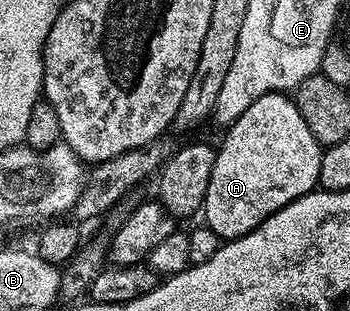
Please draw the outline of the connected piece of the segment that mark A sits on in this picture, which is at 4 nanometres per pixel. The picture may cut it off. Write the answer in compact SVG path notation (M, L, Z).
M276 91L261 95L226 130L223 142L217 145L213 175L209 179L209 191L203 200L202 220L220 239L244 237L257 228L266 217L293 203L298 197L312 192L318 186L323 149L313 139L313 131L305 127L301 111L297 111L294 100L286 92Z

